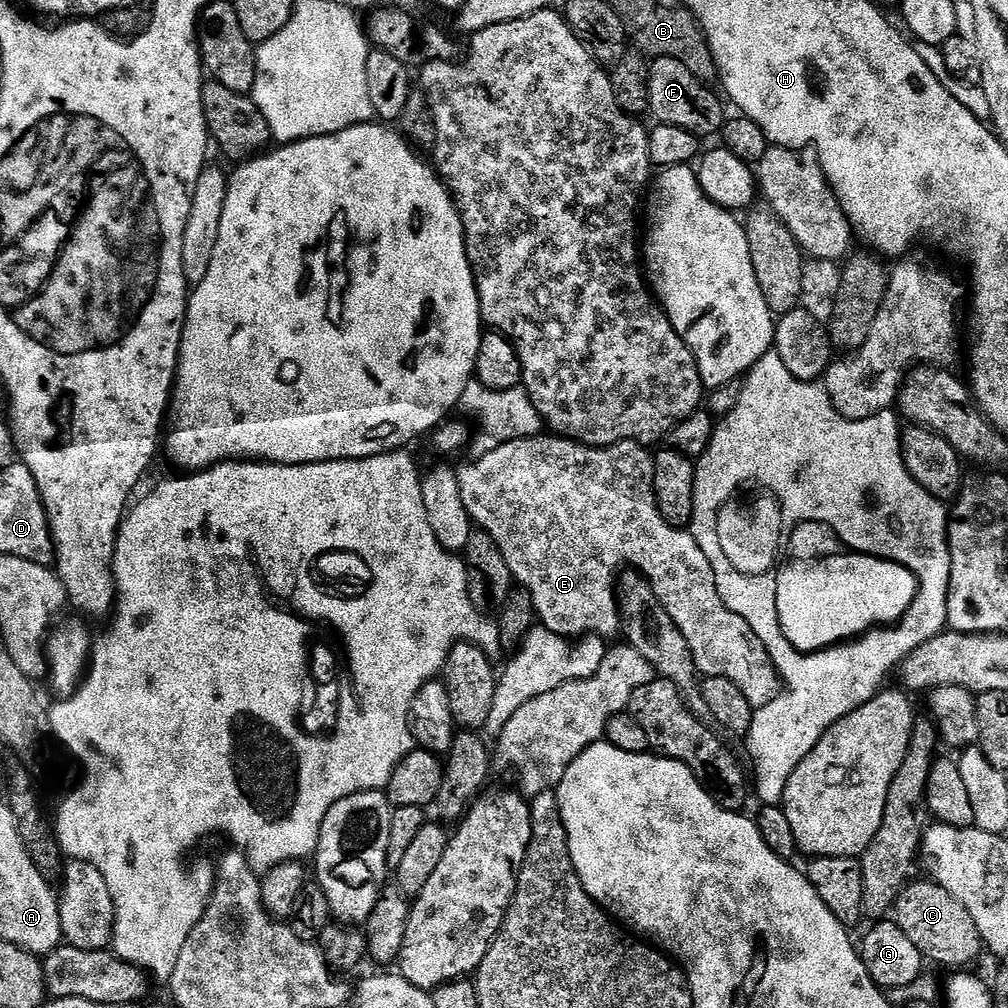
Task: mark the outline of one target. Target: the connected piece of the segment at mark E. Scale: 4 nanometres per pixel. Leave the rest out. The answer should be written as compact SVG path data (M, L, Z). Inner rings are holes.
M555 434L531 436L529 440L506 442L506 446L498 446L498 450L490 450L490 454L473 459L471 461L473 464L466 465L464 469L461 467L458 475L462 502L473 525L481 532L490 533L498 550L502 550L502 558L506 558L506 566L510 566L513 581L522 586L523 591L530 594L541 625L565 638L584 638L589 634L595 634L601 638L617 635L620 632L618 573L625 566L631 566L651 582L654 594L658 594L658 602L662 602L662 606L666 606L666 614L670 614L670 618L674 618L674 626L678 626L678 630L682 630L682 638L686 638L686 642L694 654L697 673L701 677L730 678L730 682L734 682L734 686L738 686L738 690L742 690L742 694L746 694L746 702L750 702L750 706L754 710L758 710L762 706L774 702L780 696L782 691L780 675L776 672L774 662L770 658L766 646L758 638L758 634L754 634L754 630L750 630L750 626L745 620L738 614L734 614L734 610L730 610L722 602L714 582L714 570L710 566L706 554L702 554L702 546L698 546L698 542L694 542L691 531L676 528L670 522L666 522L666 518L662 518L656 505L653 459L653 453L645 445L631 440L624 440L621 444L612 444L608 448L593 448L591 444L582 444Z

